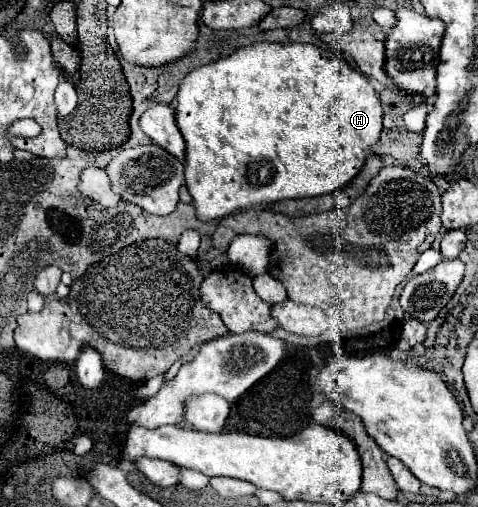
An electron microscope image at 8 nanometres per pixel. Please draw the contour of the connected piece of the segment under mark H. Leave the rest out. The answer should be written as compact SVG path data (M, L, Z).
M258 42L246 48L240 48L232 52L226 58L220 58L212 64L200 66L194 72L190 72L182 84L180 92L176 96L176 122L178 128L186 140L186 186L194 198L194 208L196 216L202 222L212 222L218 218L224 218L236 210L248 208L248 206L258 206L258 204L270 204L270 202L280 202L288 198L308 198L308 196L322 196L330 194L342 186L346 186L360 170L362 164L366 162L366 156L370 148L380 140L380 130L382 130L382 118L384 118L384 108L382 102L368 82L368 78L348 66L344 58L340 58L334 52L322 50L314 44L303 43L271 43Z

